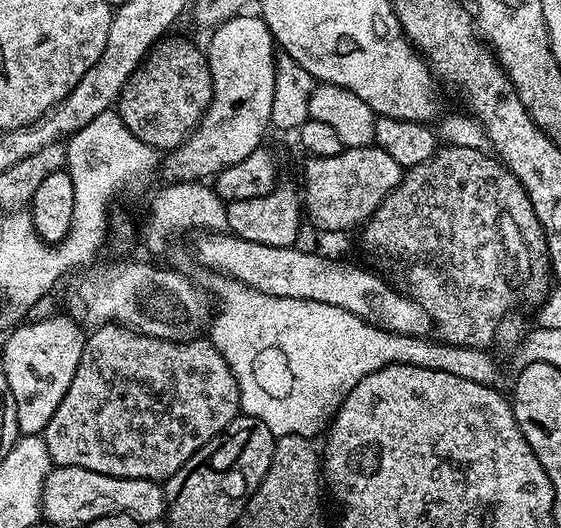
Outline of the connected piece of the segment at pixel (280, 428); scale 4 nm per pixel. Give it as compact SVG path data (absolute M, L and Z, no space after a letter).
M219 274L207 278L207 291L220 299L220 308L218 304L218 311L210 321L210 339L236 379L240 391L240 411L245 416L258 418L258 422L266 422L275 437L315 437L315 432L333 415L338 398L371 372L391 364L442 370L446 374L454 374L454 378L466 378L487 385L491 385L496 376L496 364L487 356L489 353L485 349L446 344L424 336L403 336L376 328L367 320L326 302L262 294L242 282L229 280L227 276Z

